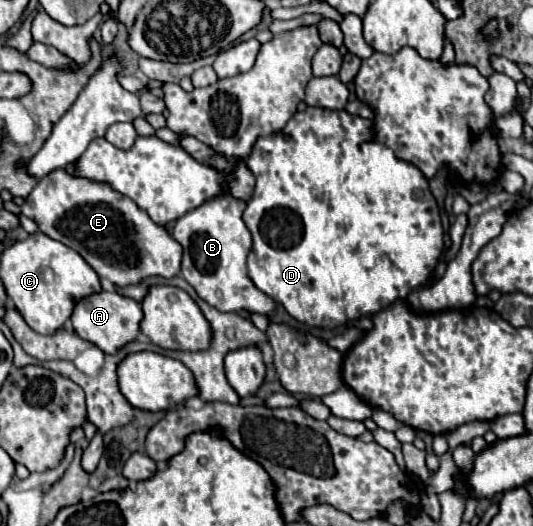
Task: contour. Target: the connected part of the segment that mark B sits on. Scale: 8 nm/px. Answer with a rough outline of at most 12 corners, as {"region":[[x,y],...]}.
{"region":[[246,203],[182,215],[182,277],[220,311],[274,313],[248,277]]}

